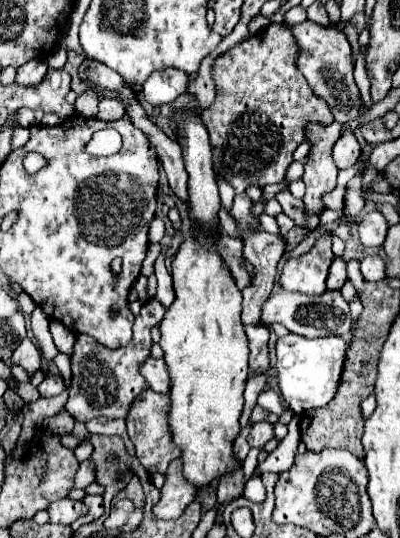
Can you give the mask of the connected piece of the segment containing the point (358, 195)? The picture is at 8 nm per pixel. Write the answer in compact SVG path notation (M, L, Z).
M366 169L362 173L358 173L358 177L354 177L348 185L346 185L346 197L344 197L344 211L346 211L346 219L348 223L354 223L354 217L364 209L364 187L362 187L362 177L364 177Z

